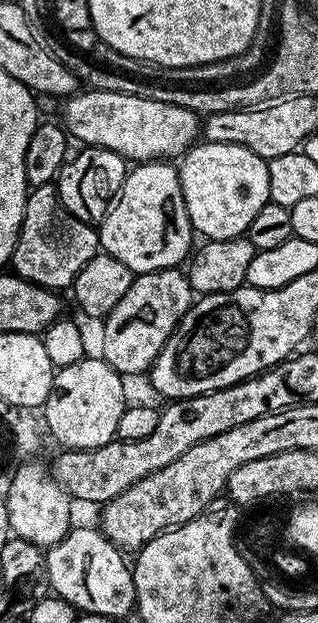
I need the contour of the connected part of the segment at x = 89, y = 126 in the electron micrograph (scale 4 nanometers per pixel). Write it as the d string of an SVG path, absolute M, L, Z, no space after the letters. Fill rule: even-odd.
M84 88L71 95L63 106L62 125L75 141L77 138L84 146L118 152L118 156L132 164L175 159L197 141L202 130L201 119L194 112L178 108L178 104L162 104L159 100L142 100L142 96L126 96L126 92Z

